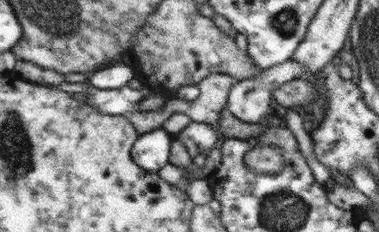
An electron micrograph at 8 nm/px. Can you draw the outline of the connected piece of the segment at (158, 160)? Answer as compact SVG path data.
M164 127L144 133L133 149L135 161L146 170L160 172L171 163L176 136Z

